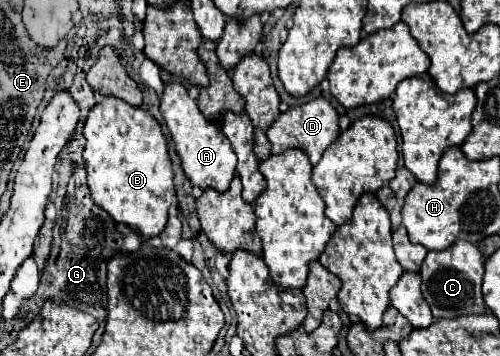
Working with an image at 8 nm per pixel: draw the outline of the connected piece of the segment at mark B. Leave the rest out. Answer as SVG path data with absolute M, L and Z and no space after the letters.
M108 95L90 109L84 137L84 161L94 203L108 211L116 223L126 223L144 239L158 235L166 227L168 207L174 203L174 171L160 123L146 109L130 107L126 101Z

